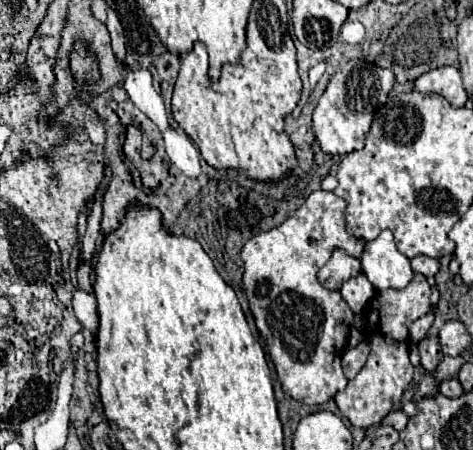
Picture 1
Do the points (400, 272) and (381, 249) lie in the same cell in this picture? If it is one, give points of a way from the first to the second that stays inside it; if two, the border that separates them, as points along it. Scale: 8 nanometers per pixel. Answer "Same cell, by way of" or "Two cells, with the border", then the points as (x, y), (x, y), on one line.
Same cell, by way of (395, 259)

